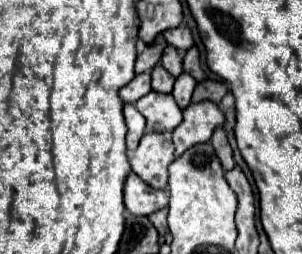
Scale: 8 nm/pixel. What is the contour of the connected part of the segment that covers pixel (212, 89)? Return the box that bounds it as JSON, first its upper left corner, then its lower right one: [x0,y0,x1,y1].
[193,80,229,104]

